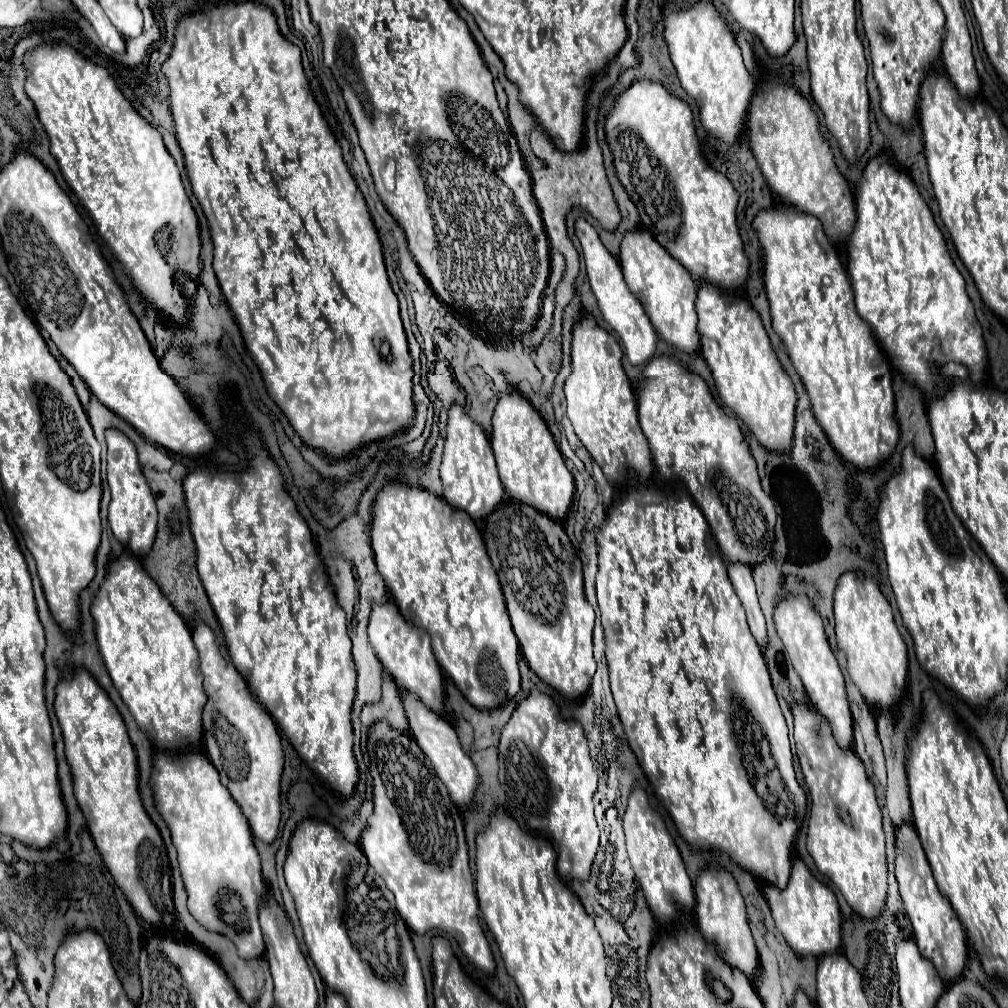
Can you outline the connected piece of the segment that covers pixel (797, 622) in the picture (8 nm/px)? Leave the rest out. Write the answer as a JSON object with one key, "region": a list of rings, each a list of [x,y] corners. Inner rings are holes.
{"region":[[[796,595],[796,597],[784,597],[778,601],[776,611],[774,611],[774,621],[776,621],[776,631],[790,655],[790,661],[794,663],[794,669],[798,671],[798,675],[804,683],[804,689],[808,693],[812,707],[818,709],[820,715],[828,719],[836,743],[842,749],[850,749],[854,737],[852,737],[852,715],[848,709],[844,677],[842,677],[842,671],[838,667],[834,653],[828,645],[828,639],[824,635],[820,615],[816,613],[816,609],[812,607],[812,603],[806,595]]]}

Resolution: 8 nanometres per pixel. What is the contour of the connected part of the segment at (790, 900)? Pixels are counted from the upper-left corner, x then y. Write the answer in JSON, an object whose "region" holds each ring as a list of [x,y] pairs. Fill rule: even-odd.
{"region":[[[802,859],[792,861],[792,875],[786,889],[776,887],[764,887],[764,897],[772,909],[776,927],[782,931],[786,943],[790,949],[804,957],[814,955],[822,957],[828,953],[836,953],[840,947],[840,907],[836,901],[836,895],[832,889],[824,883],[820,883],[810,869],[804,865]],[[838,927],[838,933],[836,933]]]}

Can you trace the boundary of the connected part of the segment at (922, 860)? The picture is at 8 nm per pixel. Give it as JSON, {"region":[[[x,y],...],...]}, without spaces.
{"region":[[[902,825],[896,831],[896,879],[900,885],[904,909],[914,927],[914,941],[920,949],[920,955],[934,963],[934,969],[946,983],[958,981],[962,977],[968,955],[966,931],[956,917],[950,901],[938,891],[928,859],[912,825]]]}

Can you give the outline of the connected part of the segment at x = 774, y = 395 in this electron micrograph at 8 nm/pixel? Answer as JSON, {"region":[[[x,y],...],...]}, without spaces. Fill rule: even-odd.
{"region":[[[710,283],[700,285],[696,311],[698,333],[702,339],[700,351],[712,371],[720,401],[726,403],[750,427],[762,447],[768,451],[790,453],[796,391],[792,379],[786,375],[776,353],[772,351],[758,313],[748,301],[744,307],[728,301],[726,295]]]}

